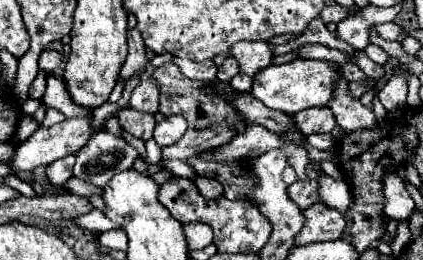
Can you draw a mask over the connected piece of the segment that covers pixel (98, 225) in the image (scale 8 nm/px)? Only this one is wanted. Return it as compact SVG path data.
M93 210L91 214L79 216L79 218L73 220L73 224L77 224L79 228L85 228L89 232L105 232L105 230L111 230L111 228L121 228L119 224L111 222L101 210Z

